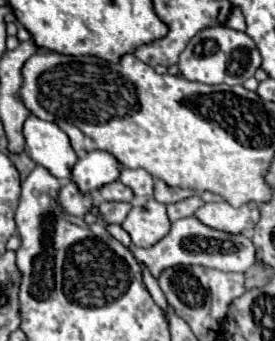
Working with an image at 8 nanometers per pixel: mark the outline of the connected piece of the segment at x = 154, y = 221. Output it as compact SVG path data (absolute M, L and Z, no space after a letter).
M148 200L144 206L134 206L120 226L130 234L134 246L148 248L170 230L170 220L164 204Z

